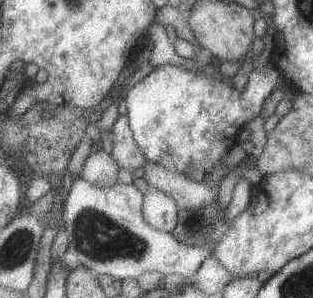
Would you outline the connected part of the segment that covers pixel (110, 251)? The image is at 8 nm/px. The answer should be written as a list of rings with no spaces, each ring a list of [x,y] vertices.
[[[79,176],[71,185],[65,203],[63,205],[63,227],[67,231],[69,247],[62,257],[63,263],[69,270],[77,267],[86,267],[95,275],[107,274],[116,278],[137,279],[150,271],[157,274],[177,274],[183,277],[191,277],[196,267],[200,266],[206,257],[211,255],[209,243],[203,247],[189,247],[179,243],[172,233],[165,233],[153,229],[145,221],[143,213],[144,195],[134,185],[116,183],[109,187],[99,187],[89,183],[87,179]]]

